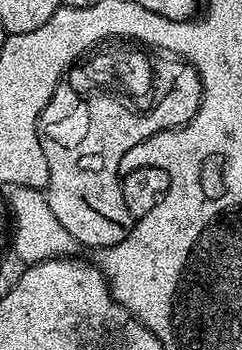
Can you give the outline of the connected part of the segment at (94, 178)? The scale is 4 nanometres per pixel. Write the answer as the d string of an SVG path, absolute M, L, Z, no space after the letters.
M80 150L73 154L62 154L60 164L56 164L54 174L48 174L48 184L46 187L46 197L50 212L58 216L58 224L70 232L73 243L84 246L96 246L103 248L105 246L117 246L131 232L134 225L134 219L130 216L130 208L126 208L126 200L122 200L122 188L120 187L121 179L113 167L101 164L96 160L87 160L83 162Z

